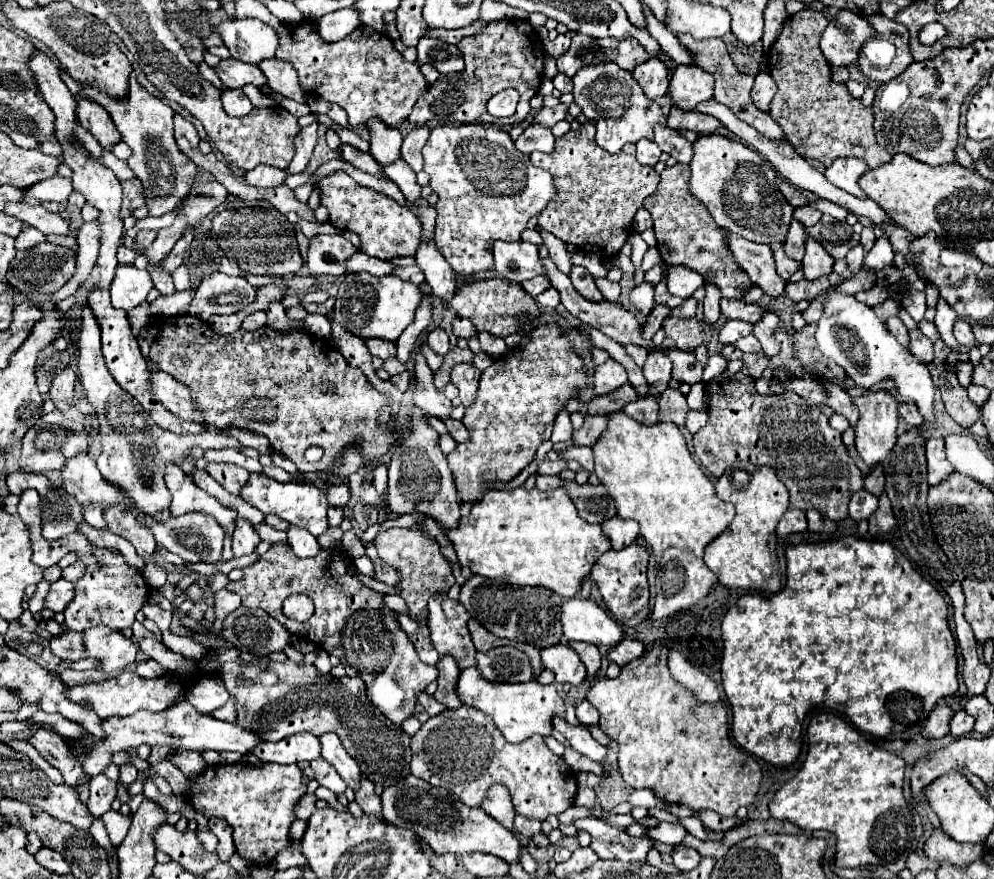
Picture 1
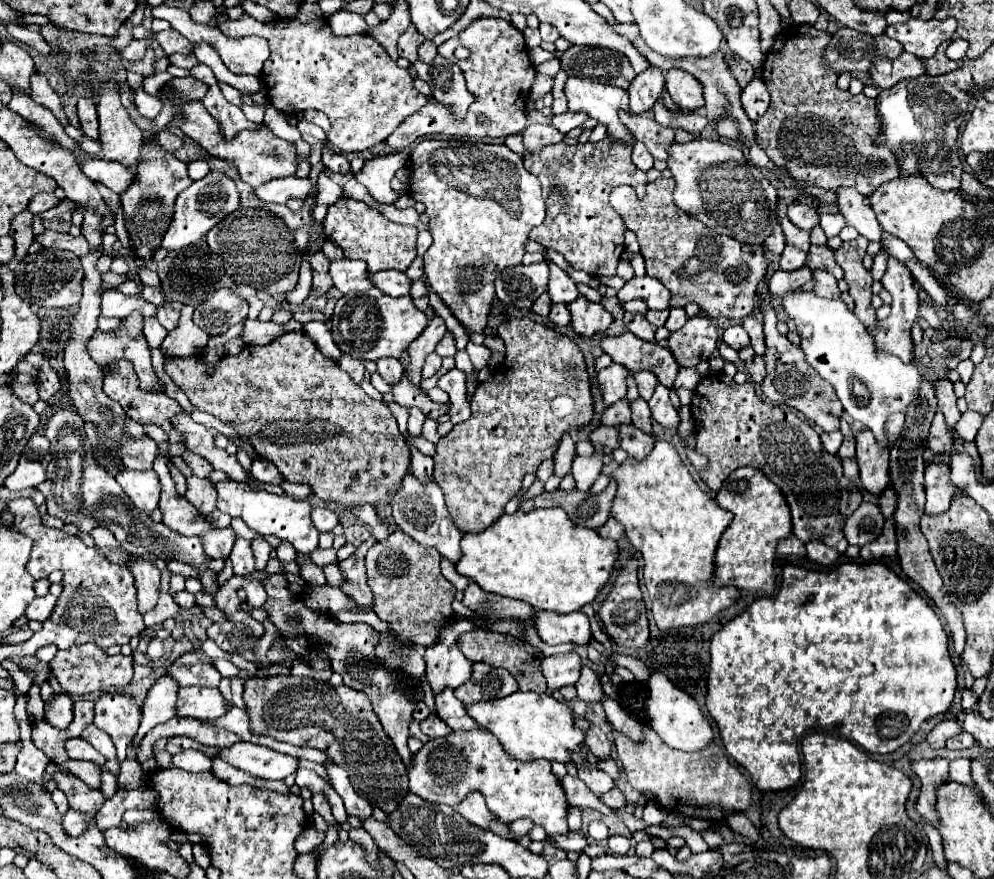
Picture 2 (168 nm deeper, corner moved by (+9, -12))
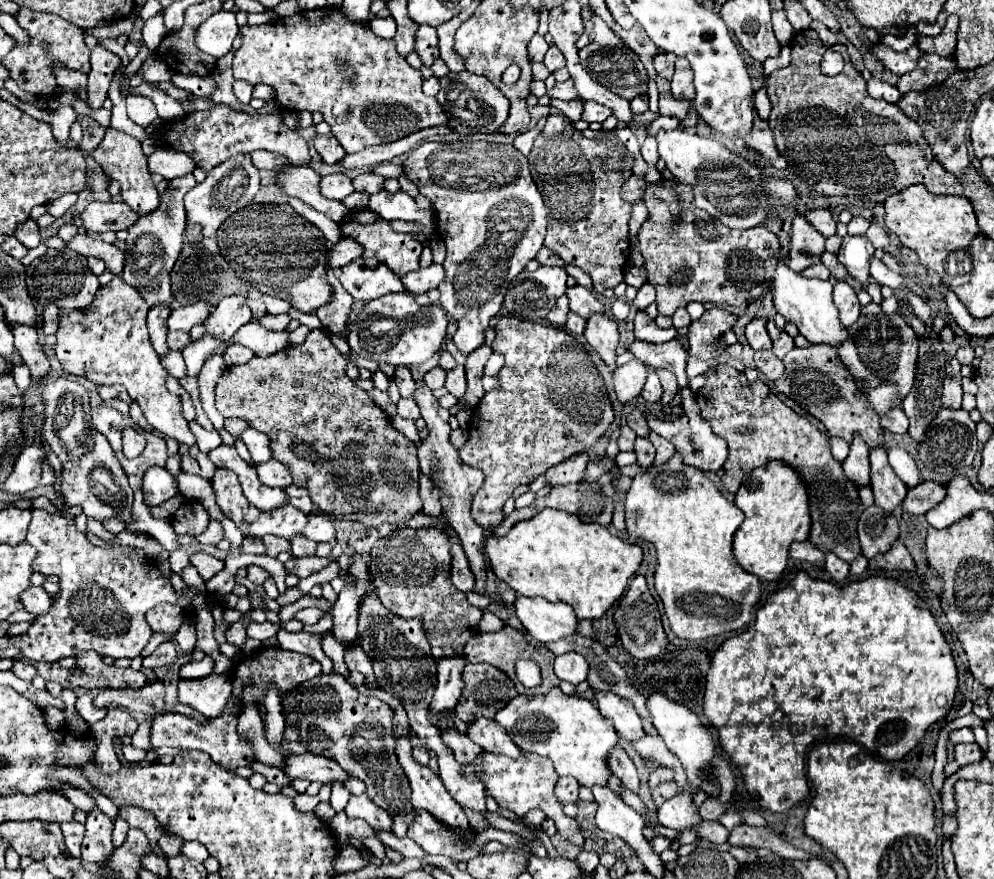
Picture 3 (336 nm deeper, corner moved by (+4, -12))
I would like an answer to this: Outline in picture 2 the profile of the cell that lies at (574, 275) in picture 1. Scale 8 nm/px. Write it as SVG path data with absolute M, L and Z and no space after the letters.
M579 296L575 302L571 302L569 310L573 332L585 338L603 336L613 322L613 316L601 304L591 302L585 296Z

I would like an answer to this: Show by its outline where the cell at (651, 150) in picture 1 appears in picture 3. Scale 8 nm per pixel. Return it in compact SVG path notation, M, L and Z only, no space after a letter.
M646 138L644 144L642 144L642 158L646 164L650 166L656 166L658 162L658 150L656 150L656 138Z

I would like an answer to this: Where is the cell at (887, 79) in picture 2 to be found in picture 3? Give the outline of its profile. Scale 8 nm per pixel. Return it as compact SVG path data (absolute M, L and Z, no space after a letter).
M922 54L916 68L908 74L902 74L896 88L906 94L910 90L924 90L926 86L944 80L952 74L954 60L952 58L940 58L938 54Z

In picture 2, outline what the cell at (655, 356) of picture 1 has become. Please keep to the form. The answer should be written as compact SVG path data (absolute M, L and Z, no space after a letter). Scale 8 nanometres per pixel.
M643 370L643 372L635 372L633 378L635 378L635 382L637 382L637 388L639 388L641 398L643 398L643 400L649 400L649 398L653 396L653 388L655 388L655 384L657 384L657 376L655 376L653 372Z

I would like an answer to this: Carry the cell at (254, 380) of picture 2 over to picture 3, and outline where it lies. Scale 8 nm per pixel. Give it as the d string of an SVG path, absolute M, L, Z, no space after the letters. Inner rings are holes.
M322 328L312 330L300 346L280 350L268 358L254 356L246 364L226 368L216 384L216 408L224 418L242 418L254 430L264 432L270 438L272 458L288 466L294 484L308 488L312 502L324 510L324 514L332 514L338 520L358 520L366 526L404 522L422 512L422 500L418 496L420 468L416 444L392 428L386 412L376 406L368 392L358 388L344 370L346 360L332 346L328 334ZM370 456L372 476L368 476Z

